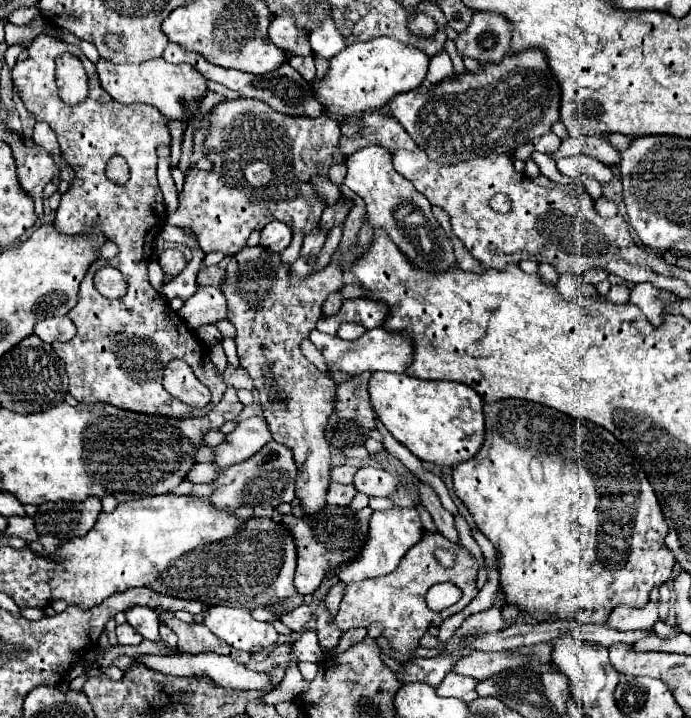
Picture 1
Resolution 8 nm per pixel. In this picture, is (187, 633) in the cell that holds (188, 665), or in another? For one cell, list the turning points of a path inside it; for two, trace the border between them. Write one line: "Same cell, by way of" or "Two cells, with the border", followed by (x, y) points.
Two cells, with the border (179, 653), (196, 655), (203, 654), (204, 652), (213, 652), (229, 656), (232, 660), (244, 665)

